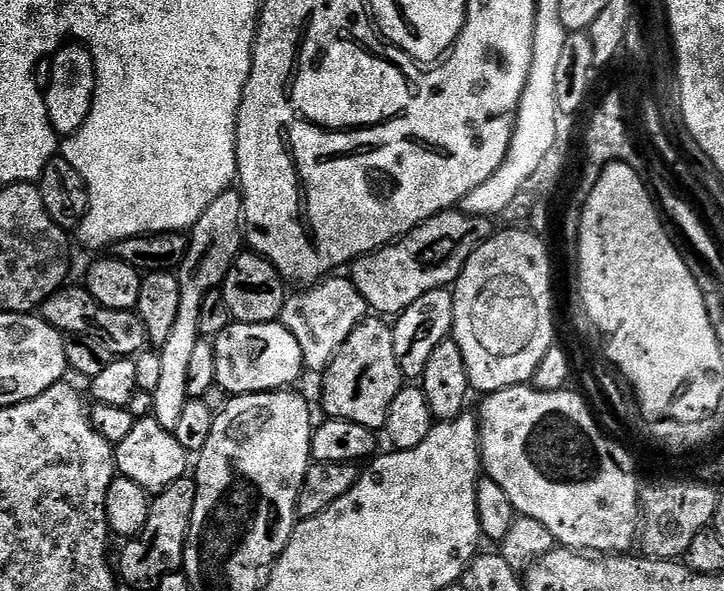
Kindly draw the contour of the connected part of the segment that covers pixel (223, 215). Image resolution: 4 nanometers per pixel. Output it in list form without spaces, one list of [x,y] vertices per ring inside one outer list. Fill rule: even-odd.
[[[228,189],[203,211],[198,222],[190,230],[187,254],[176,270],[181,287],[177,320],[174,321],[172,333],[159,347],[158,351],[162,358],[161,377],[156,391],[152,393],[153,416],[163,429],[172,432],[176,430],[183,407],[190,398],[186,390],[187,367],[191,361],[192,351],[201,339],[198,319],[199,311],[202,310],[202,299],[223,285],[230,266],[243,249],[243,209],[243,196],[239,189]]]

